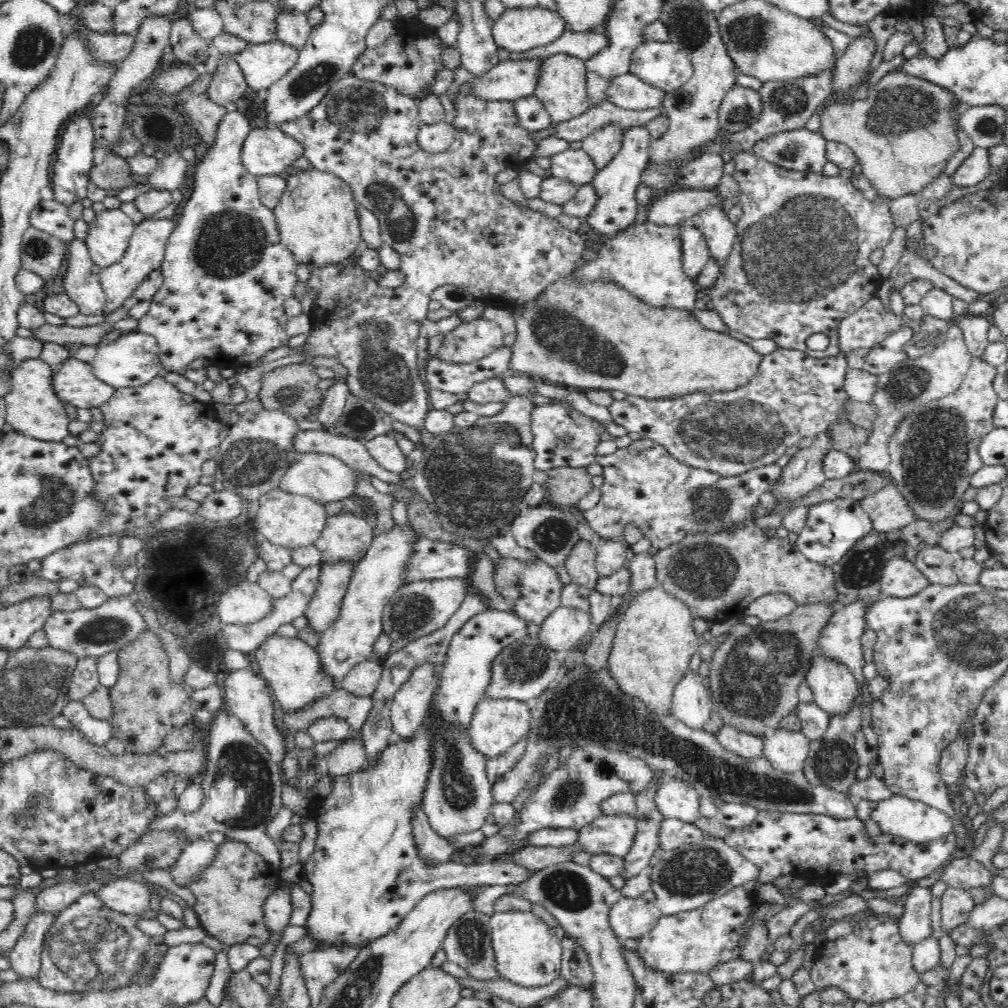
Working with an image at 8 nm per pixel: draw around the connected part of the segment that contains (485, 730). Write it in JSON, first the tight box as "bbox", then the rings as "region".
{"bbox":[469,698,530,759],"region":[[[486,698],[482,700],[470,722],[469,743],[487,759],[504,754],[530,730],[530,703],[511,698]]]}

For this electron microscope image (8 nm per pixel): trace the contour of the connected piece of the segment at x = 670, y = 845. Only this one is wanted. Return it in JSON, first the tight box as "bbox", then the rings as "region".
{"bbox":[660,818,708,851],"region":[[[666,818],[663,820],[660,834],[660,848],[664,851],[677,850],[680,846],[686,844],[703,843],[708,835],[706,835],[694,823],[686,823],[678,821],[674,818]]]}

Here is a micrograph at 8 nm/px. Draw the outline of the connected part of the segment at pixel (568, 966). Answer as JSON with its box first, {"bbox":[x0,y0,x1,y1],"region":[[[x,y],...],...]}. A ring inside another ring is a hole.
{"bbox":[561,935,594,990],"region":[[[568,935],[561,940],[561,946],[562,977],[572,986],[593,990],[594,971],[582,946],[578,945],[578,941],[568,938]]]}

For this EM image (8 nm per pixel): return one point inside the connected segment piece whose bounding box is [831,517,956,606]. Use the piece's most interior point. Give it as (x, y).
(857, 576)

